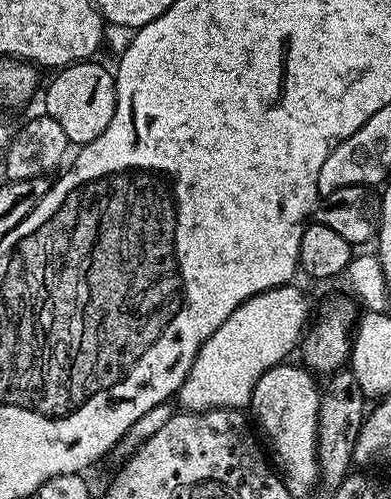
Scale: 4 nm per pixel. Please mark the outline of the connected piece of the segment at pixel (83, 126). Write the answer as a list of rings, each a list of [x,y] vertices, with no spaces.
[[[83,61],[72,63],[57,72],[58,75],[46,87],[45,114],[51,115],[64,129],[67,140],[71,144],[85,145],[96,141],[104,129],[112,121],[112,113],[116,109],[116,79],[106,67],[94,63],[98,61]]]

